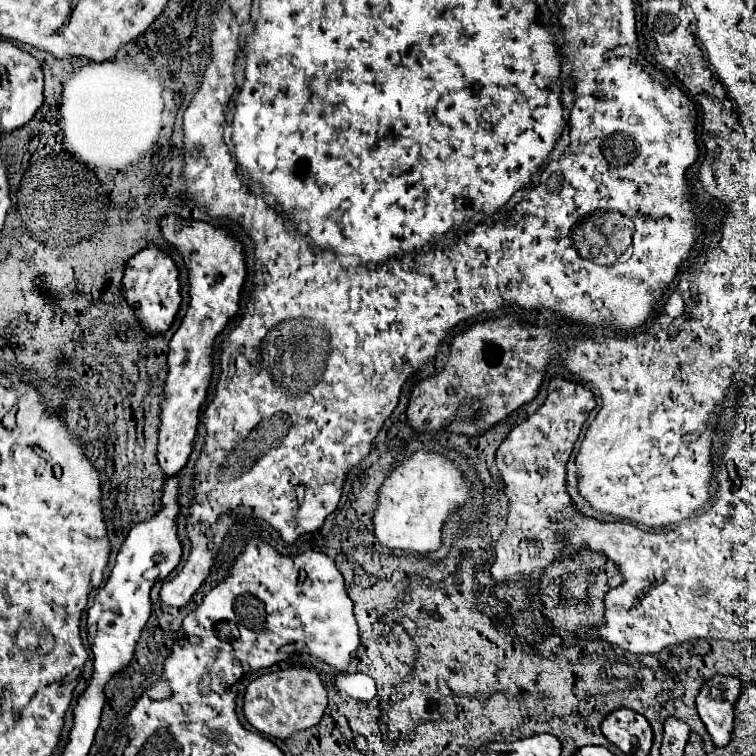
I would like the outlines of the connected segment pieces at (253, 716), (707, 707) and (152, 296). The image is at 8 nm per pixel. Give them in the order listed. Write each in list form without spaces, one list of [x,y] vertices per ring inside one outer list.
[[[292,666],[274,674],[264,674],[250,682],[244,696],[244,716],[262,734],[288,738],[298,730],[312,728],[320,722],[328,705],[327,690],[314,669]]]
[[[714,676],[696,696],[698,716],[708,728],[716,746],[726,746],[734,728],[734,704],[742,692],[740,678]]]
[[[150,244],[142,252],[138,252],[134,258],[130,258],[130,264],[126,266],[126,274],[122,280],[124,296],[128,304],[136,308],[136,316],[148,332],[154,332],[154,334],[166,332],[170,324],[174,322],[174,316],[182,300],[178,276],[180,272],[176,262],[166,252],[162,252],[156,244]]]

